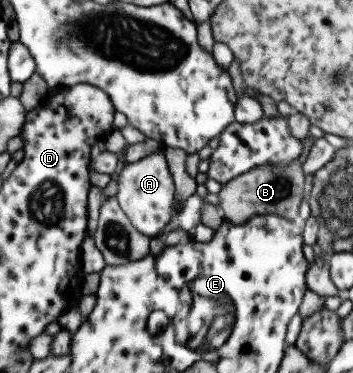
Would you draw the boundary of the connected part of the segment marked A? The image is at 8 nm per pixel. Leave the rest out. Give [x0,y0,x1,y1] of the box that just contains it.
[117,150,175,238]

